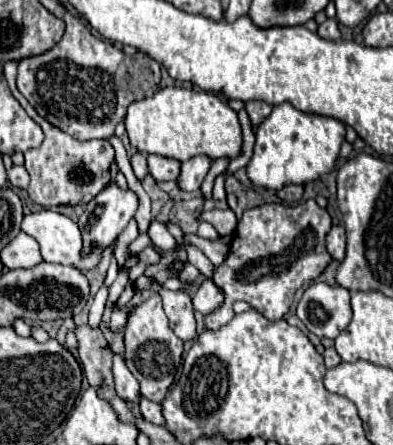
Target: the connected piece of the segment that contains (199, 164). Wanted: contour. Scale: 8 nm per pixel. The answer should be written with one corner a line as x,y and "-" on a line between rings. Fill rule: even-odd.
195,156
181,166
181,176
179,176
179,186
187,192
195,192
201,188
203,178
207,176
213,160
209,156

